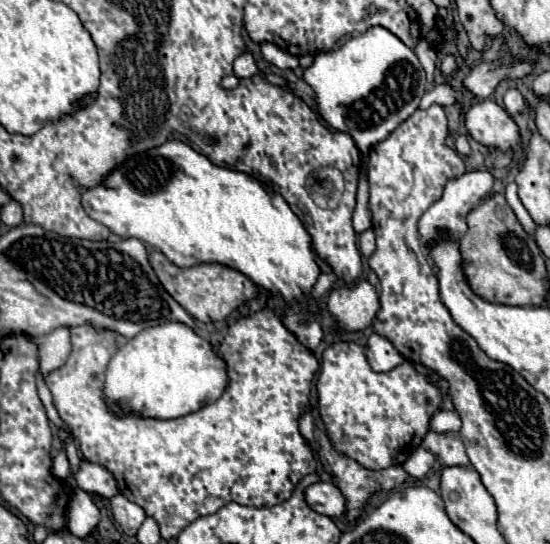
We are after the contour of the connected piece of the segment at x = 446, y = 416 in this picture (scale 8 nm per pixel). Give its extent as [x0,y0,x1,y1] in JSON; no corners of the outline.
[431,411,461,431]

